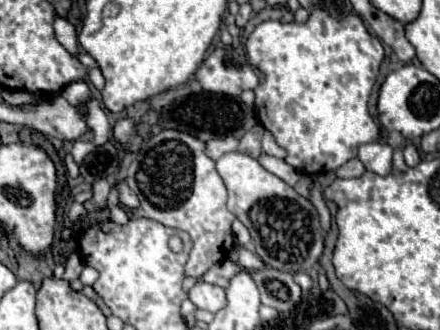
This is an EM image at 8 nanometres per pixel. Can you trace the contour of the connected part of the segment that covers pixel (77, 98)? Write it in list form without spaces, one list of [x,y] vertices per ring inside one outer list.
[[[70,82],[60,94],[62,94],[72,106],[80,106],[84,100],[88,100],[88,98],[92,96],[86,82]]]

